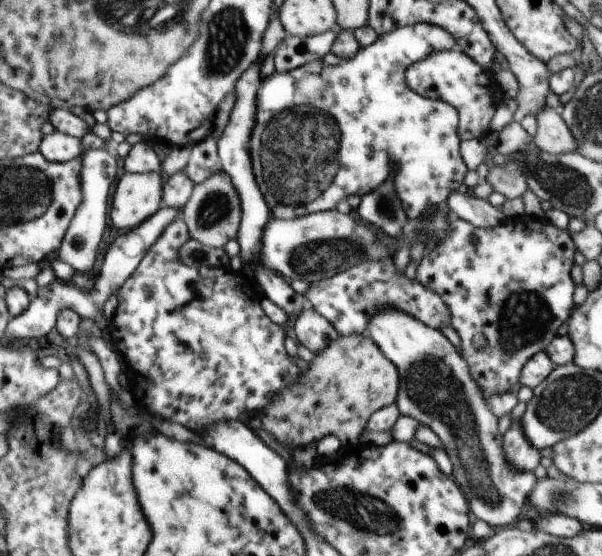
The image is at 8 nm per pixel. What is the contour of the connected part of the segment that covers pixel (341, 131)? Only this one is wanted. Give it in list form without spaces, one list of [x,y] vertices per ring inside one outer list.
[[[417,23],[413,26],[404,26],[378,36],[373,44],[361,47],[357,56],[344,60],[338,65],[329,65],[323,59],[314,60],[297,67],[296,69],[279,72],[275,71],[270,76],[262,79],[257,90],[257,112],[255,112],[255,126],[253,126],[253,134],[251,134],[251,142],[249,142],[249,152],[251,152],[251,162],[253,166],[253,174],[255,180],[263,194],[269,207],[270,214],[275,220],[293,220],[306,214],[318,213],[337,208],[341,200],[346,199],[351,195],[365,196],[371,190],[379,188],[393,174],[393,188],[395,194],[405,210],[405,214],[409,219],[417,219],[427,212],[431,207],[437,207],[443,202],[446,202],[451,192],[456,191],[461,184],[463,178],[467,174],[468,168],[461,156],[460,138],[457,131],[459,129],[459,114],[458,110],[453,108],[449,102],[443,102],[441,99],[427,99],[425,96],[417,94],[411,90],[405,82],[405,70],[409,66],[413,66],[415,62],[425,60],[434,52],[442,50],[453,50],[457,48],[457,42],[447,30],[441,29],[441,26],[430,25],[429,23]]]

